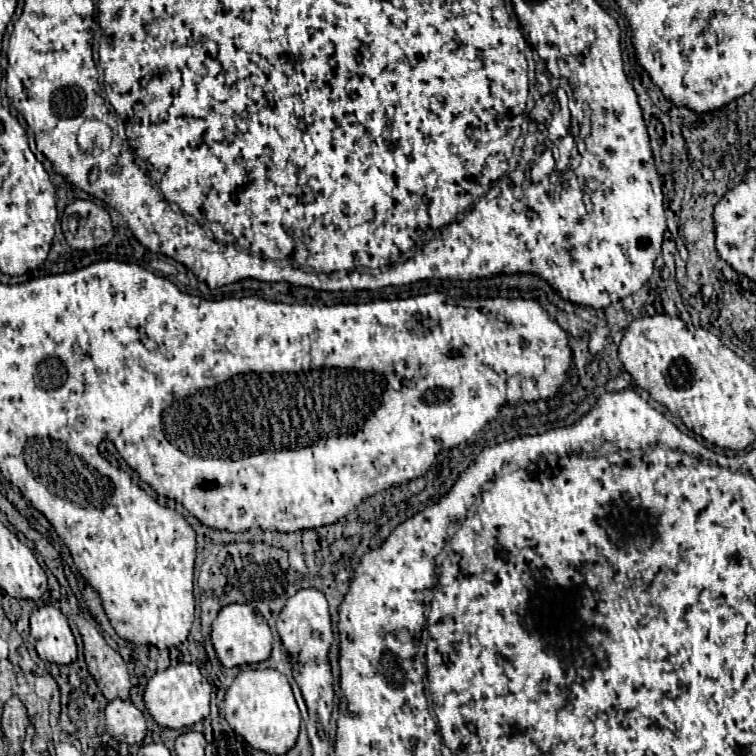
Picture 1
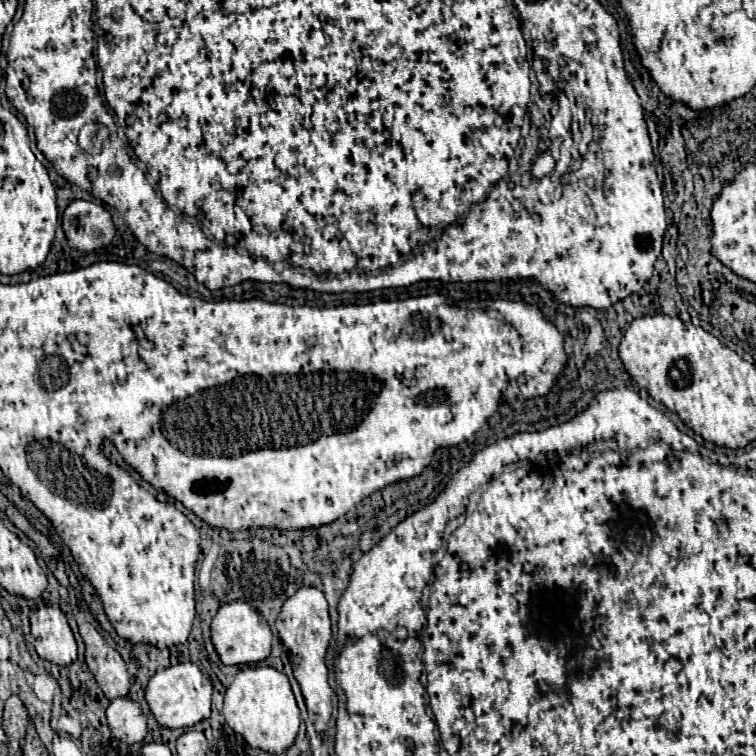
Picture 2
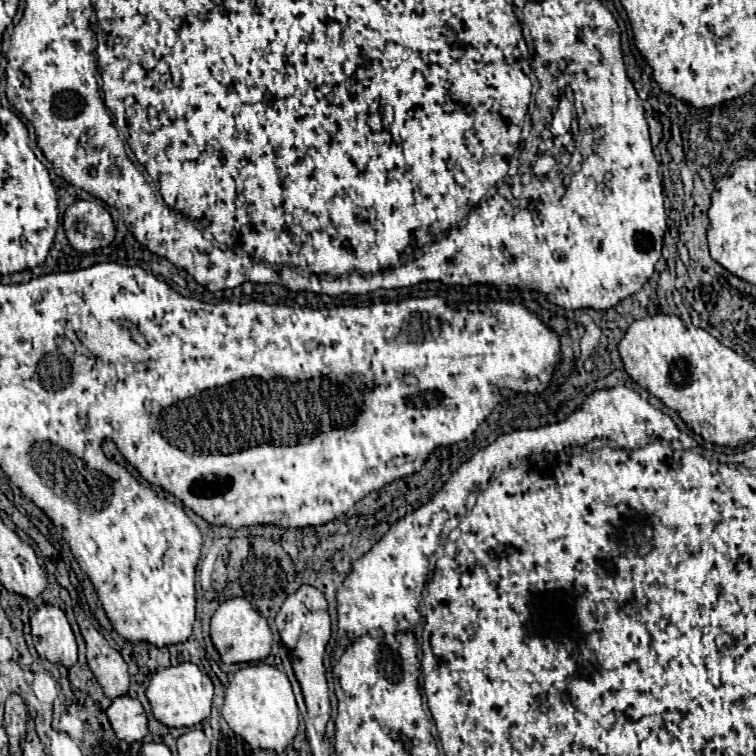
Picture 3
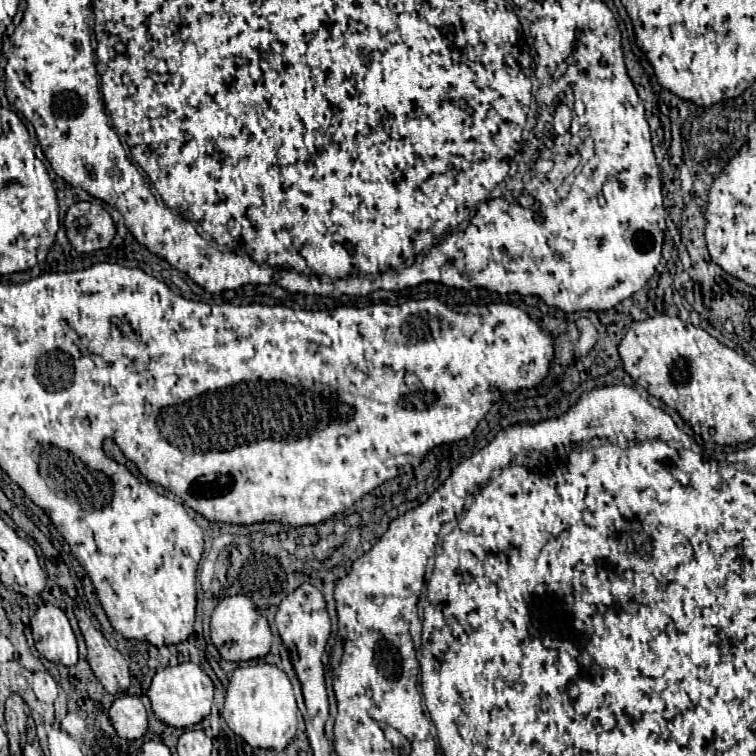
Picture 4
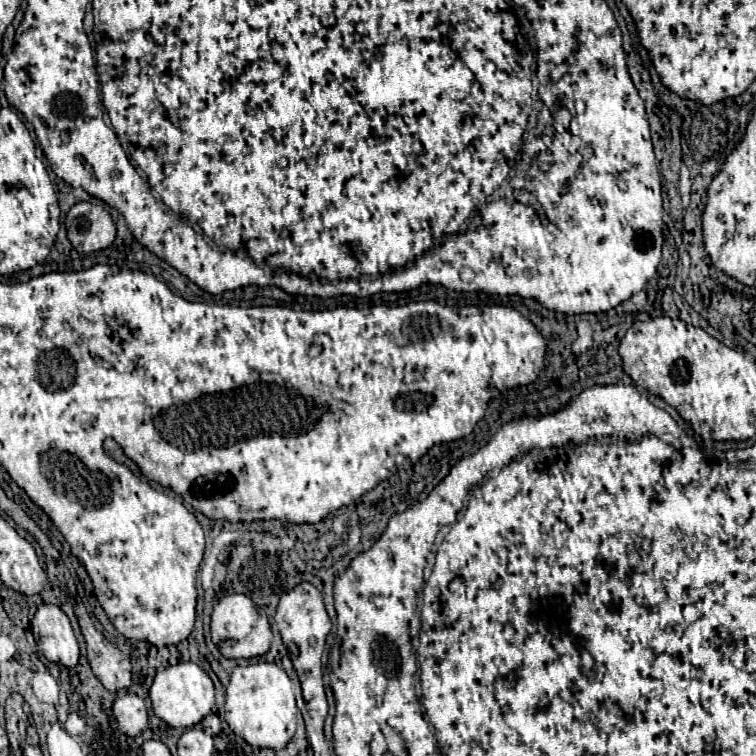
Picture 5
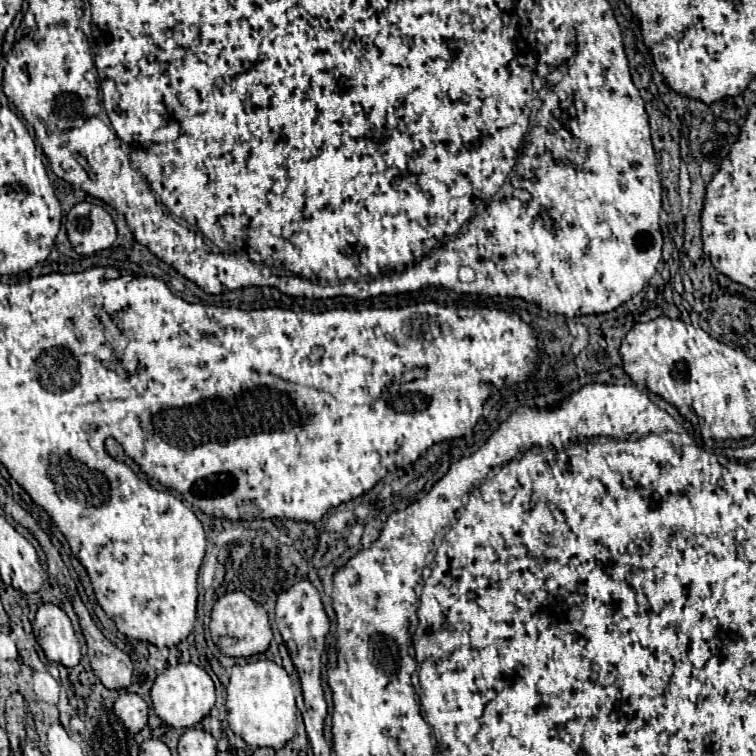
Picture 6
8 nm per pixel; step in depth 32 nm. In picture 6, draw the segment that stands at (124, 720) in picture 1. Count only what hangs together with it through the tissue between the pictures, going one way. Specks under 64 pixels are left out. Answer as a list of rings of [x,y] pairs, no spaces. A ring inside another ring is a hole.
[[[122,690],[114,702],[114,714],[130,732],[140,732],[148,722],[148,704],[138,694]]]

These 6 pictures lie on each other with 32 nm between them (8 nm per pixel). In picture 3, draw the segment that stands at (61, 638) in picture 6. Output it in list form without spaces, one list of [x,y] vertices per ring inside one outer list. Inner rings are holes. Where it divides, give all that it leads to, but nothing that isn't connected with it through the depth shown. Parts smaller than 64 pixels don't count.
[[[43,604],[30,620],[36,652],[48,662],[72,666],[78,660],[78,646],[66,614],[51,604]]]

